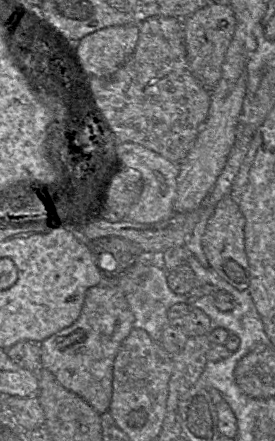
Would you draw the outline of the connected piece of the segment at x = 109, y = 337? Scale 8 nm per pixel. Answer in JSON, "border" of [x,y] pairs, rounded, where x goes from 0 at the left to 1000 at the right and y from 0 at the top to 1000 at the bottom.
{"border":[[[375,646],[324,653],[284,723],[145,778],[149,832],[371,941],[396,932],[407,907],[418,812],[484,746],[487,714],[436,653]]]}

